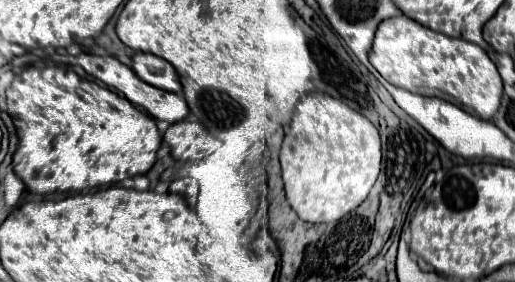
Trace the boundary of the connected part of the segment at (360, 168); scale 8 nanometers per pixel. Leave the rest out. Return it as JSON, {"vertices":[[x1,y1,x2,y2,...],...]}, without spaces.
{"vertices":[[312,91,296,103,290,131,282,143,280,163,288,203,302,221,330,223,356,209,376,183,380,161,378,129,344,101]]}

